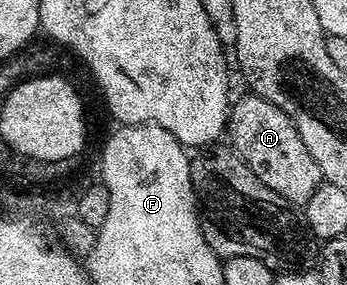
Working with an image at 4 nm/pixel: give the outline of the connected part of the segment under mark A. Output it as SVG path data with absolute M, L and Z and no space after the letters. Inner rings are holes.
M248 92L245 95L245 98L240 98L237 102L235 99L230 106L226 134L227 137L232 137L233 147L231 146L231 149L236 157L248 165L250 172L254 172L254 176L258 176L258 180L262 180L262 184L266 188L270 188L275 194L282 196L285 202L289 204L308 202L310 196L314 196L316 189L322 185L322 175L314 156L310 156L306 144L302 144L302 136L296 131L294 124L286 116L286 112L282 112L282 108L270 104L270 100L260 98L257 94Z

